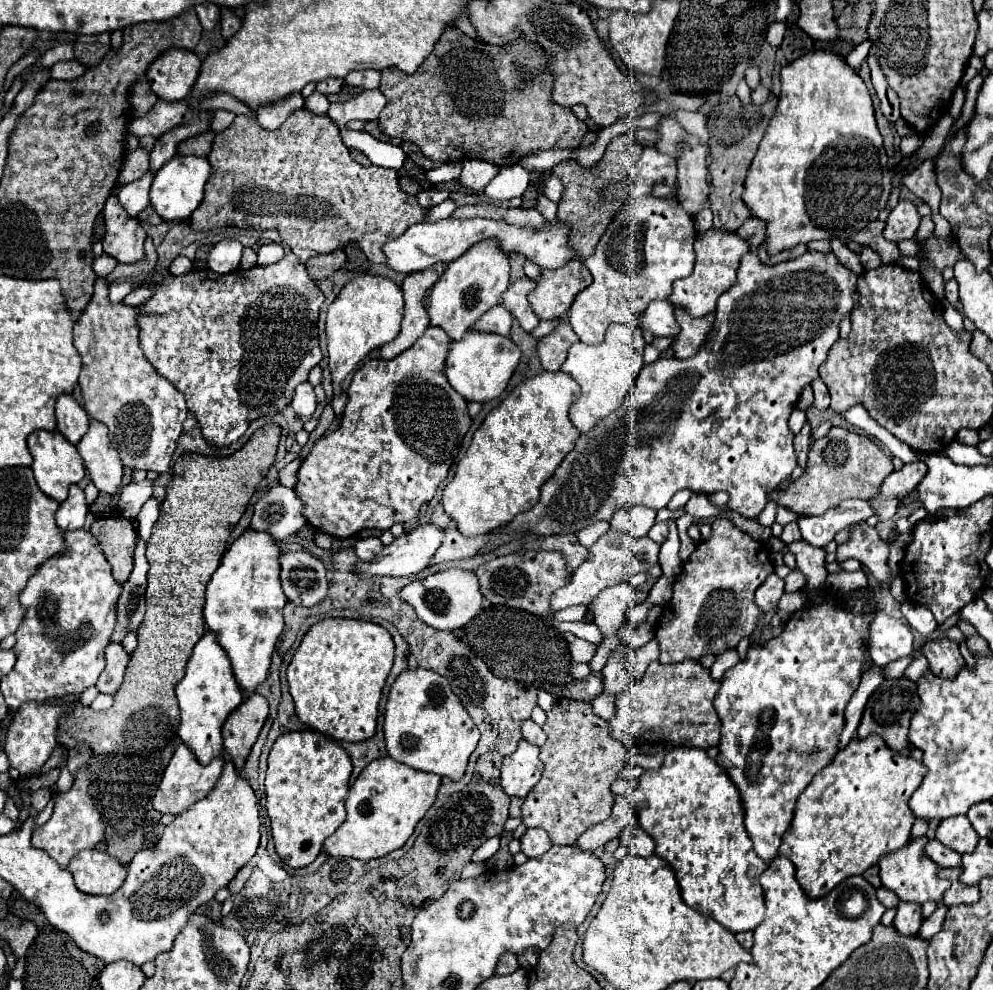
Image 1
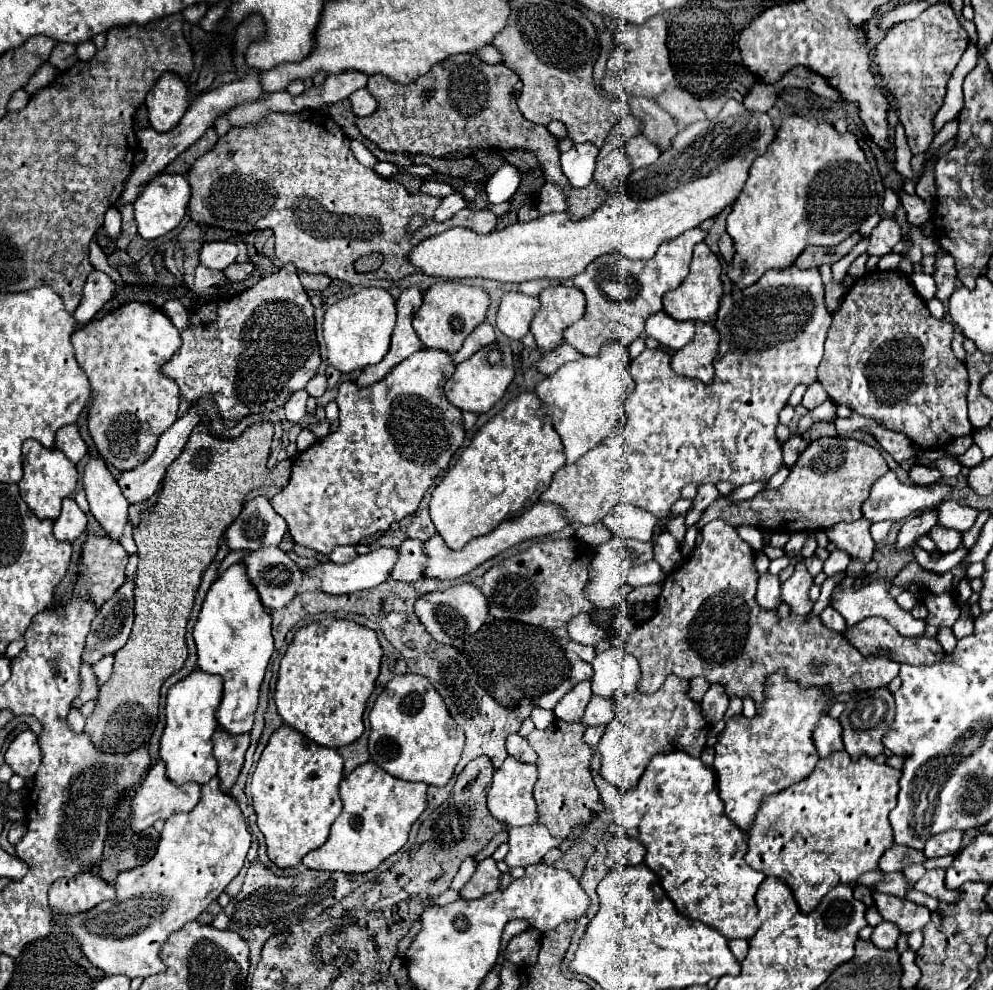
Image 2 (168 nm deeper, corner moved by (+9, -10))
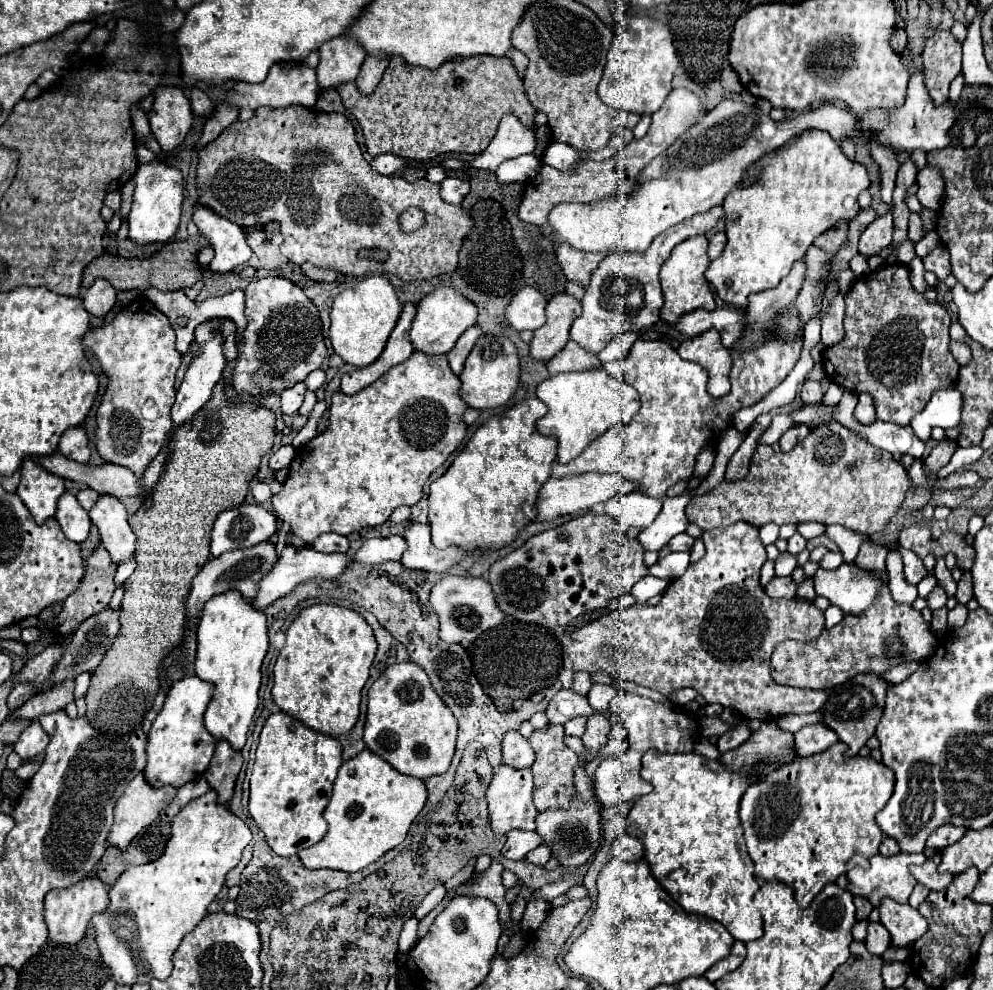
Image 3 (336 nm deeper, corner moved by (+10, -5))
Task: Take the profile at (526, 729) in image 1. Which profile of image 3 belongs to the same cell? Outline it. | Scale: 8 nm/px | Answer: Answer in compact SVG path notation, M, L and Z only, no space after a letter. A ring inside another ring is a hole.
M516 730L504 736L502 756L504 756L504 764L514 768L530 768L534 764L534 750L530 742Z

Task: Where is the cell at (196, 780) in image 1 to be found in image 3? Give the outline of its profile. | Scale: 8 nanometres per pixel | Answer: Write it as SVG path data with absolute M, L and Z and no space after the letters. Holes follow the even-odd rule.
M144 772L134 776L114 810L114 826L110 830L108 844L126 848L142 828L150 826L160 816L160 812L174 800L174 796L174 786L154 788L148 784Z

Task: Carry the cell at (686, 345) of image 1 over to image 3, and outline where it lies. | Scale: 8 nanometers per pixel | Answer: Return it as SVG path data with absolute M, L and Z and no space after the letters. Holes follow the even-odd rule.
M708 330L696 338L688 338L678 346L678 354L684 360L698 362L710 376L708 394L718 398L730 392L728 372L730 372L730 354L722 344L718 330Z

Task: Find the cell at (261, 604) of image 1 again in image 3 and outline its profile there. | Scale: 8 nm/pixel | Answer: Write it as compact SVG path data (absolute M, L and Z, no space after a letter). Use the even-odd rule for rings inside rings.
M228 590L226 594L218 594L204 604L198 624L198 654L194 670L198 678L216 686L216 692L204 714L204 724L214 738L228 740L236 750L244 748L248 726L258 708L258 688L262 678L260 666L268 646L266 614L256 610L252 602L242 598L242 594Z

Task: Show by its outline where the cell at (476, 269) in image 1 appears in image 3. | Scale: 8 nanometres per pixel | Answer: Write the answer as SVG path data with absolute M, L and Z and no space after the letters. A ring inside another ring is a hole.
M440 286L426 294L418 302L418 312L412 322L410 330L410 340L414 350L420 350L424 354L436 356L436 354L446 354L454 348L456 340L478 320L478 308L472 300L462 296L454 286Z

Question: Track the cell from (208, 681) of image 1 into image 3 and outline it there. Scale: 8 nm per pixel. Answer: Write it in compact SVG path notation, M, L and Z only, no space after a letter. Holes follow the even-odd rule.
M184 676L172 684L162 712L156 716L152 730L148 732L148 764L146 764L146 780L160 786L184 786L190 780L196 780L204 774L214 754L216 738L204 726L204 712L208 702L212 700L214 686L210 682L198 680L196 676Z

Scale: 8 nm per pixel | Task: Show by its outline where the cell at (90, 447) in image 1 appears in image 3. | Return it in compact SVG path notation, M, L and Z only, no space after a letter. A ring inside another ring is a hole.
M100 494L90 510L90 518L100 532L102 546L110 552L116 564L134 554L136 536L128 526L128 512L118 498L112 494Z

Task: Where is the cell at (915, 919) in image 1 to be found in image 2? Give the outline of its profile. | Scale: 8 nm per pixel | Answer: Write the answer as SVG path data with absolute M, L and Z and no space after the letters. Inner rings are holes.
M889 921L879 923L877 927L873 927L873 935L871 935L871 943L879 949L895 949L899 939L899 929L895 925L891 925Z

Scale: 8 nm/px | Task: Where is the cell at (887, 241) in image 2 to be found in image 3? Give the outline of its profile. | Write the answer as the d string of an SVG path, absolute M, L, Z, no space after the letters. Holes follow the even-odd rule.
M892 212L878 216L860 236L860 254L870 256L884 250L892 242L892 232L894 232Z

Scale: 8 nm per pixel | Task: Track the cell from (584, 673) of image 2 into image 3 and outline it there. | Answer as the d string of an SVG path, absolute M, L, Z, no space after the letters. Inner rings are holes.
M582 670L574 672L574 684L572 684L572 690L574 690L574 692L578 692L578 694L588 694L590 686L592 686L592 680L590 680L590 674L588 674L588 672L582 672Z

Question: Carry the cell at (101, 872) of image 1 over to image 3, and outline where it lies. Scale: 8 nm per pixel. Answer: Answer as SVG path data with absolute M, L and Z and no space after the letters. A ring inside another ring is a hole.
M82 878L80 882L68 886L68 888L50 890L46 894L46 910L44 910L44 920L48 924L48 938L52 942L60 942L60 944L80 942L88 928L90 918L96 912L106 910L106 906L108 906L108 888L98 878Z

